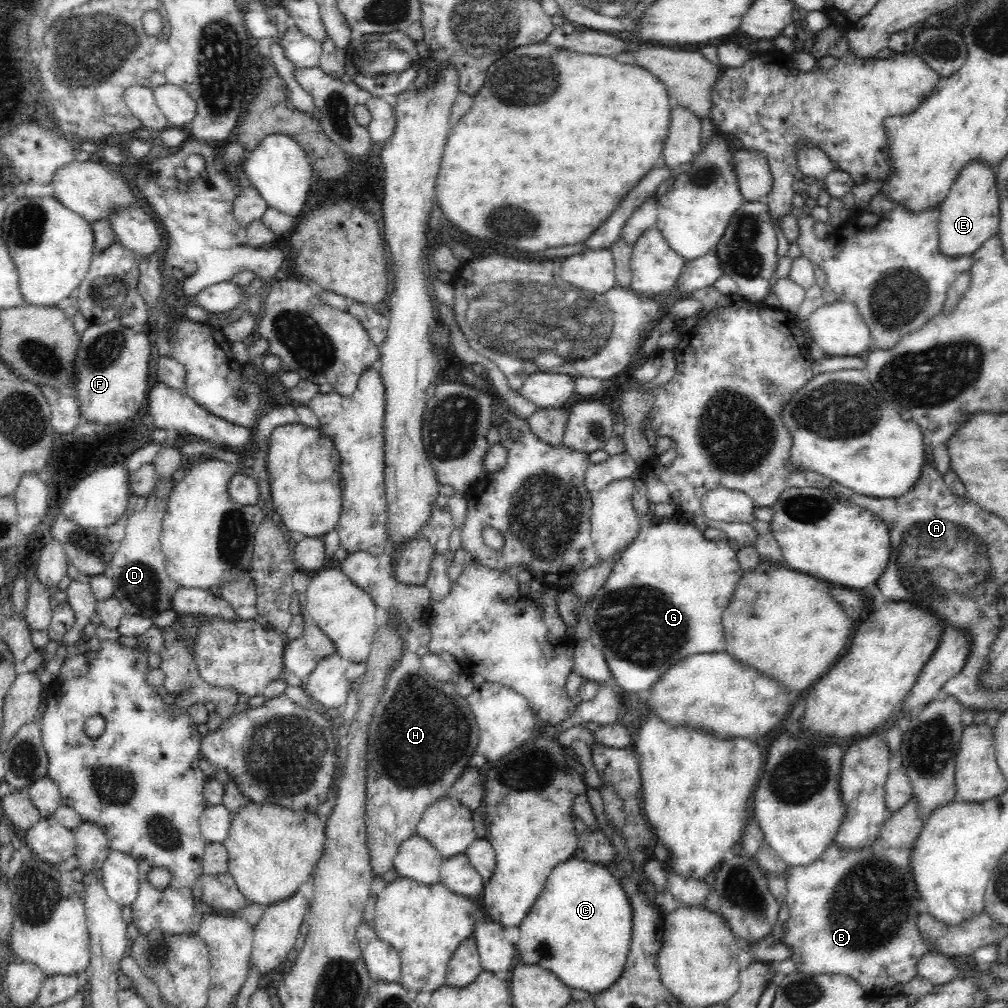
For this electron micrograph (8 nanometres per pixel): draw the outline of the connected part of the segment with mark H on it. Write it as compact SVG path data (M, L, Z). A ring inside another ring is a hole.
M388 608L388 625L395 628L402 638L402 654L396 664L386 674L386 686L378 704L372 712L372 720L368 724L368 740L366 740L366 810L365 825L367 848L370 854L370 867L375 877L383 876L393 868L396 854L404 840L417 834L417 825L426 808L445 796L452 788L456 778L468 766L468 760L476 752L479 728L476 717L466 700L456 691L456 683L442 682L433 679L422 666L421 657L407 647L407 620L393 608Z

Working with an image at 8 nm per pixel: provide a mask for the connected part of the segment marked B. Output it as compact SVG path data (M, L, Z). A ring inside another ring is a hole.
M915 798L888 815L880 836L864 850L840 850L830 846L807 866L788 867L784 872L788 918L781 925L781 941L791 950L790 960L798 973L809 975L846 975L864 989L868 1000L878 996L903 996L904 984L917 974L917 961L926 953L935 953L922 941L916 927L920 894L912 879L911 853L923 828L923 818Z

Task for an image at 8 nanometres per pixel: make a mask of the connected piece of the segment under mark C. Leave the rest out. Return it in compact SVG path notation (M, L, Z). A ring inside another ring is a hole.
M572 856L550 872L544 889L518 926L519 939L516 947L524 963L552 972L570 988L601 993L611 987L624 971L632 938L632 905L622 887L622 881L606 865Z

